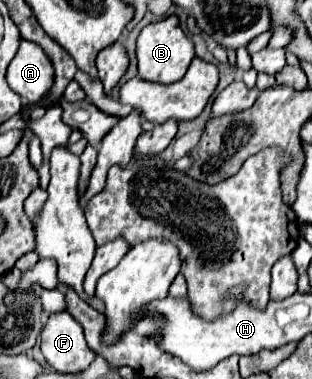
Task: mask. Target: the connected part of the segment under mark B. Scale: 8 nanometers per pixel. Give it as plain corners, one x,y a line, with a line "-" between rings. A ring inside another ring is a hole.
168,16
160,22
152,22
142,28
136,40
136,56
138,56
138,76
156,84
170,84
184,76
190,60
194,58
194,44
184,36
178,26
176,16

